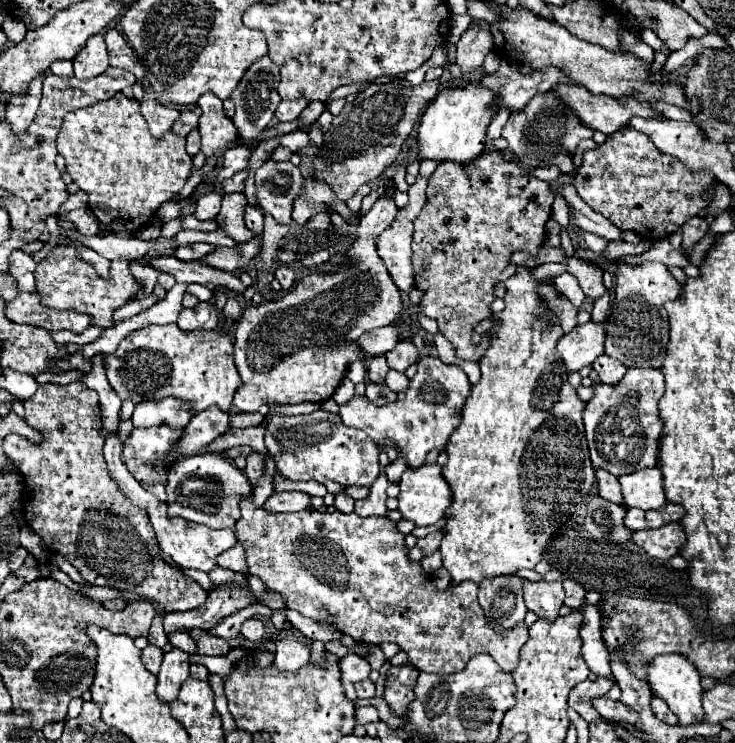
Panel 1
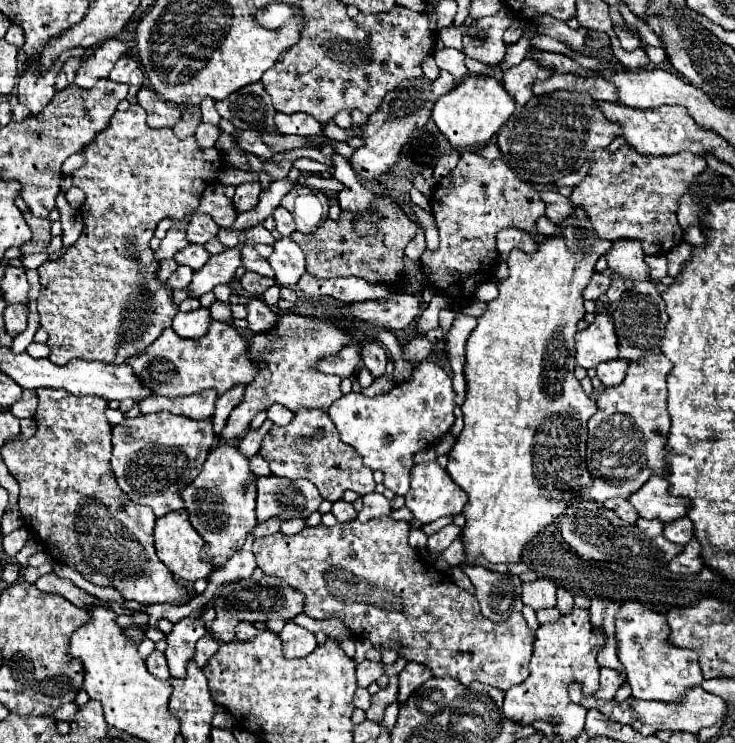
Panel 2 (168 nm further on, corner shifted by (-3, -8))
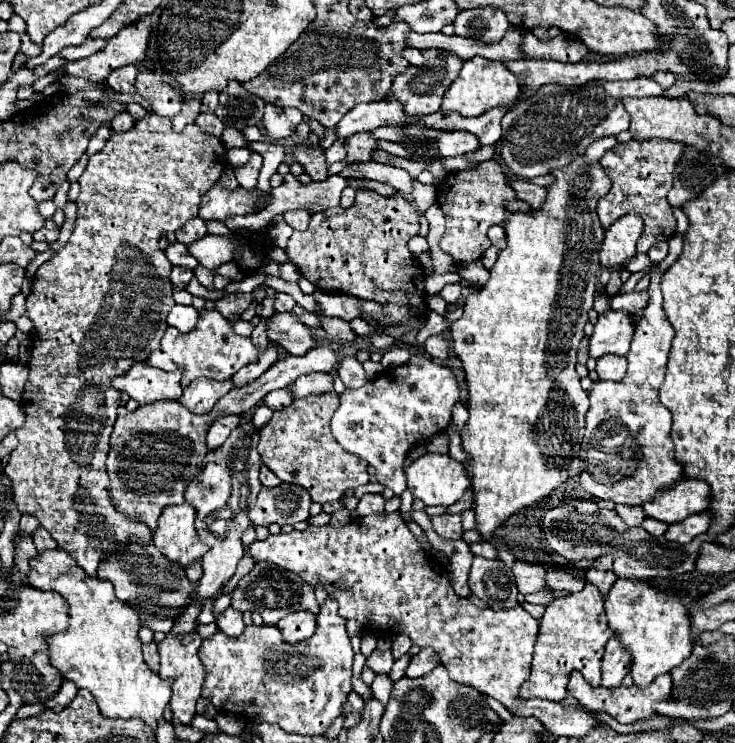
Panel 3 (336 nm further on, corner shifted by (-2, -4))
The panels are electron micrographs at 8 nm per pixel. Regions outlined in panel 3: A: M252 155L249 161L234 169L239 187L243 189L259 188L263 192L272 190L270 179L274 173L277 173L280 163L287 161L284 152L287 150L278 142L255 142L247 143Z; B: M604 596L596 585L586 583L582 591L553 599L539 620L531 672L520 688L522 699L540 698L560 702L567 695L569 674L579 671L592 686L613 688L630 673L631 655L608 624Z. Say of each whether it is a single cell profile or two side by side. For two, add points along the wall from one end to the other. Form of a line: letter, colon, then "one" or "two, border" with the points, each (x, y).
A: two, border (252, 152), (256, 152), (262, 158), (256, 182), (257, 187)
B: two, border (614, 636), (607, 642), (602, 653), (600, 662), (601, 685)

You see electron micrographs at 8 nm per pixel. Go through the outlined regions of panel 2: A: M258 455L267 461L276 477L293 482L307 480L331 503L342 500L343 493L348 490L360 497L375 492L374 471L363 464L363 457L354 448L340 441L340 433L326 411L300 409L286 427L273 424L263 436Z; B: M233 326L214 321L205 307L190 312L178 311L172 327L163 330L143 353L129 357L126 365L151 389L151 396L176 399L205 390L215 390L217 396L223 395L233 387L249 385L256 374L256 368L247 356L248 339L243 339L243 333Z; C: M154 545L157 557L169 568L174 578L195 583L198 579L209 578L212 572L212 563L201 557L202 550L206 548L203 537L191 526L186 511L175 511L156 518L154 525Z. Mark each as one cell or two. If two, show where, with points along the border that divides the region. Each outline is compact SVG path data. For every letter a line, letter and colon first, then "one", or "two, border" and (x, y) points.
A: one
B: two, border (213, 320), (206, 332), (196, 338), (180, 336), (172, 327)
C: one

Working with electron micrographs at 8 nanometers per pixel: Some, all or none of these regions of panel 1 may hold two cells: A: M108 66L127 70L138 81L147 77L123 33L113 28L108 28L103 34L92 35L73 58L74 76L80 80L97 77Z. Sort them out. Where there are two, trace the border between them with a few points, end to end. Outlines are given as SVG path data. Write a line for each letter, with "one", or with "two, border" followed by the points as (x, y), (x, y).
A: two, border (103, 34), (107, 50), (109, 65)

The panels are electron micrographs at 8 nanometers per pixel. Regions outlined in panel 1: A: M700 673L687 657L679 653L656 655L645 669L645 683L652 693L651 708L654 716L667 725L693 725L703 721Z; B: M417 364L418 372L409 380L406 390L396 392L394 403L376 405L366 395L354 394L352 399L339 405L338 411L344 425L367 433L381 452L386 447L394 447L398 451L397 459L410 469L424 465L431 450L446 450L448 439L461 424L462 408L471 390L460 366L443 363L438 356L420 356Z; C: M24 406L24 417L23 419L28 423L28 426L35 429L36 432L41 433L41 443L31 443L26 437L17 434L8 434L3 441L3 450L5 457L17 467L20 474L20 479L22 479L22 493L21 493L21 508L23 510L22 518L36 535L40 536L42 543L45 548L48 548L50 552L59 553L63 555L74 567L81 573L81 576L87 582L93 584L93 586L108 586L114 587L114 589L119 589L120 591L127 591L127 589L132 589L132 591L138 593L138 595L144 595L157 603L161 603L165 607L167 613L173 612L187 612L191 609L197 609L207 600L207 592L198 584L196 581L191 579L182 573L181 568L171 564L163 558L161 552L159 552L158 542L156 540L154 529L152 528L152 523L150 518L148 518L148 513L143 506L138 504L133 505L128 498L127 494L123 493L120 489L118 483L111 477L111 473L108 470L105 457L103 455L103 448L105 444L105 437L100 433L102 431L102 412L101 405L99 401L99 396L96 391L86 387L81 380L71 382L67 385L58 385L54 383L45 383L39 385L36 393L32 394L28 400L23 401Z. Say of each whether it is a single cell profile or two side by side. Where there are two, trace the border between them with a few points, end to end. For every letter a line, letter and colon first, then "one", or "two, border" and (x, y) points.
A: two, border (653, 697), (657, 696), (661, 699), (678, 719), (679, 723)
B: one
C: one

